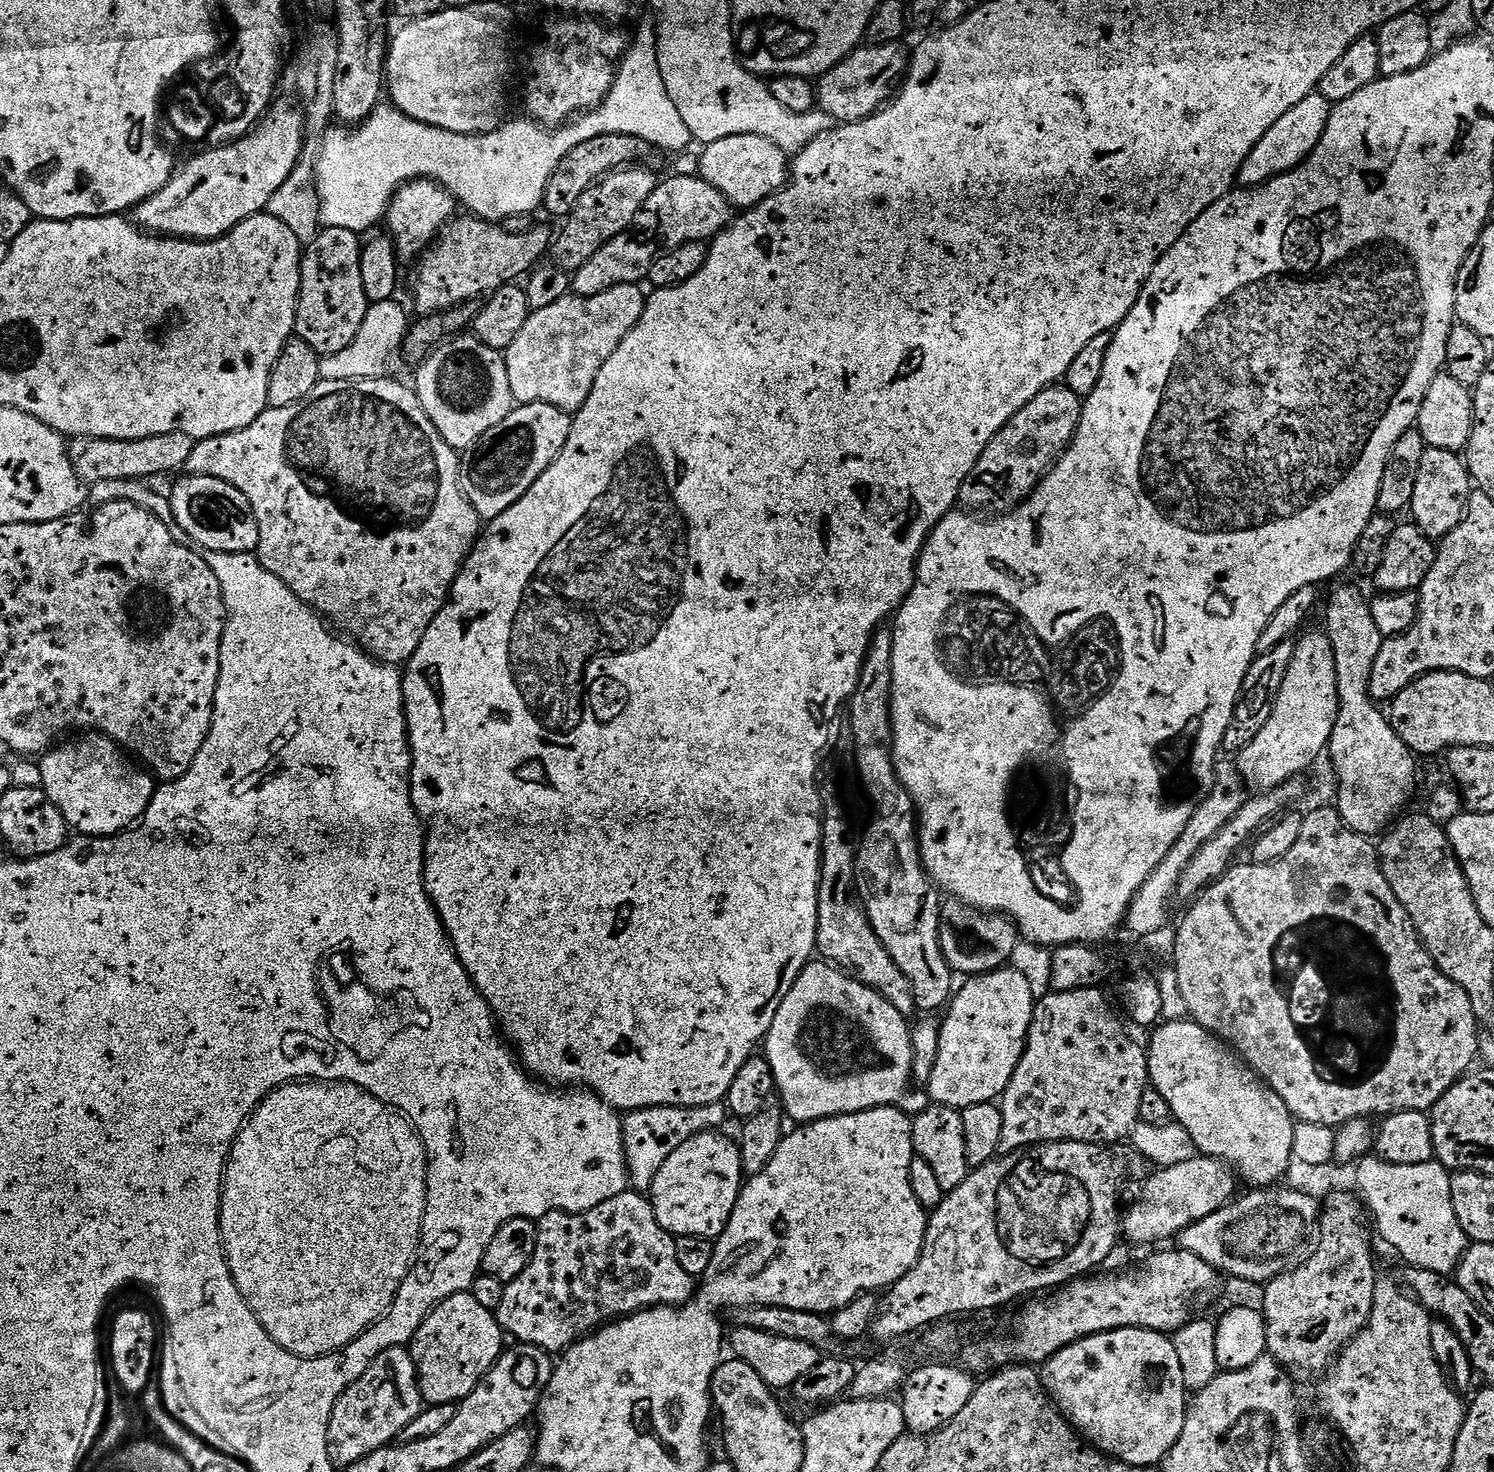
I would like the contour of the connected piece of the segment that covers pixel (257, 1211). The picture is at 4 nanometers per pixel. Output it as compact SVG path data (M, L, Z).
M293 1082L284 1084L280 1088L275 1088L273 1092L269 1092L268 1096L256 1109L252 1112L252 1117L244 1123L244 1128L236 1136L236 1141L232 1143L232 1153L228 1156L228 1164L224 1168L224 1189L220 1195L220 1237L224 1243L223 1259L230 1266L234 1282L238 1286L238 1290L242 1294L242 1298L250 1306L250 1310L258 1318L258 1322L264 1325L268 1333L270 1333L280 1344L287 1345L294 1352L303 1353L306 1356L316 1355L319 1352L326 1352L337 1345L344 1344L346 1340L352 1339L357 1332L360 1332L369 1320L377 1316L381 1309L390 1307L394 1302L394 1298L398 1294L398 1290L402 1286L402 1282L408 1276L409 1270L416 1262L416 1257L420 1251L422 1237L424 1235L424 1215L426 1214L426 1206L428 1205L428 1152L424 1149L420 1136L413 1128L407 1116L401 1115L395 1109L389 1108L387 1104L378 1099L376 1096L363 1092L361 1088L357 1088L354 1084L341 1084L339 1082Z

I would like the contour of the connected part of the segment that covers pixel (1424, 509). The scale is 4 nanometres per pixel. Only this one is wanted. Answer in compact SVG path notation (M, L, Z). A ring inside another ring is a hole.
M1425 447L1418 483L1414 485L1414 498L1410 509L1411 519L1431 540L1439 542L1462 522L1468 497L1474 491L1474 481L1468 475L1467 463L1457 453Z

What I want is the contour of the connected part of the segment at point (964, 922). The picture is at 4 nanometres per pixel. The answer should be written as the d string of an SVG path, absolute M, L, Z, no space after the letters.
M948 898L940 905L940 945L946 962L953 973L961 977L981 976L1005 967L1014 954L1016 944L1022 937L1016 925L1006 916L980 912L969 904L955 898Z

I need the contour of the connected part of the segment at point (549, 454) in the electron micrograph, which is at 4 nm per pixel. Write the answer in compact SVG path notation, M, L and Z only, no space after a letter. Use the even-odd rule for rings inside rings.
M522 404L494 430L486 430L474 446L463 449L460 456L460 488L474 506L481 521L490 522L501 516L514 502L538 482L538 478L558 458L566 438L570 438L572 416L549 404Z

